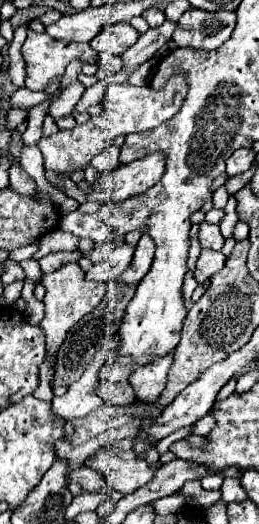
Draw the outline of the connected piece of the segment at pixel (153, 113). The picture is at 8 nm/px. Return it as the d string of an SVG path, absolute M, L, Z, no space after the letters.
M175 74L165 88L159 92L153 92L149 86L131 86L131 84L111 84L107 88L105 96L105 110L99 118L91 118L85 124L77 124L73 130L59 130L57 134L39 140L39 146L43 146L43 158L45 168L53 172L65 172L69 174L75 168L85 168L89 160L99 154L103 148L111 146L113 140L119 134L131 134L131 132L143 132L149 128L159 126L161 122L171 119L183 105L187 94L187 82L183 74Z

